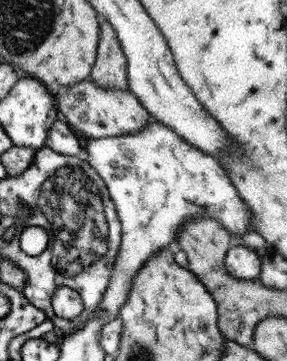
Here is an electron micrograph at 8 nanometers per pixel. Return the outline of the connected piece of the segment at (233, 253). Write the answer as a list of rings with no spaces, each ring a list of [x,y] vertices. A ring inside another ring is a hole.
[[[233,245],[224,261],[229,274],[237,279],[257,280],[260,276],[262,257],[249,246]]]

